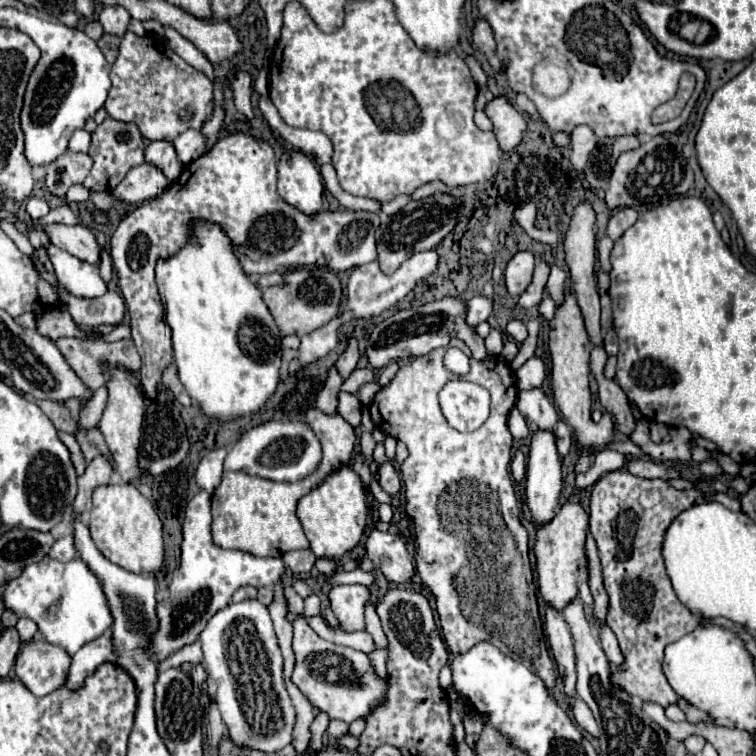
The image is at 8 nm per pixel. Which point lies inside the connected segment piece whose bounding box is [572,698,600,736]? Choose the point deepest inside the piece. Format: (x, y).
(583, 714)

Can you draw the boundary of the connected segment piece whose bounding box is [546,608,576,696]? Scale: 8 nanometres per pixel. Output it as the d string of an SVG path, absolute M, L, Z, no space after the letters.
M546 608L546 636L558 664L558 672L564 678L564 690L568 696L576 696L576 670L574 670L574 648L572 648L572 634L562 616L556 608Z

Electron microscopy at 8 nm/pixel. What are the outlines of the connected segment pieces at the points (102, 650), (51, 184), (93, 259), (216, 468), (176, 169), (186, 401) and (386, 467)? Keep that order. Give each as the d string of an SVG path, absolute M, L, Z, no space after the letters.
M108 632L96 640L90 640L88 644L84 644L84 648L80 648L80 652L76 652L76 656L72 656L68 688L70 690L80 688L84 678L88 674L92 674L102 662L116 662L116 656L112 650L112 640L110 640Z
M64 152L46 166L46 186L50 194L64 196L72 184L82 184L92 168L92 158L84 152Z
M50 224L50 226L42 226L42 230L50 236L50 242L56 244L58 248L70 252L72 256L76 256L88 264L96 264L96 266L100 264L102 246L96 242L94 234L86 226Z
M218 448L210 454L206 454L196 470L196 482L200 488L204 488L206 492L214 492L220 484L222 478L222 462L226 456L226 448Z
M154 140L154 142L150 142L150 144L146 146L144 156L146 156L146 162L156 164L158 168L162 168L162 172L168 176L168 180L178 178L180 172L182 172L182 166L180 166L180 162L178 162L176 148L172 148L172 142Z
M170 364L170 366L164 370L162 384L174 394L174 398L176 398L180 404L190 406L190 396L188 396L188 392L184 392L184 386L180 384L180 378L178 378L178 372L176 372L176 364Z
M388 460L386 464L382 464L378 476L380 476L378 482L380 482L380 486L382 486L384 492L388 492L390 495L395 495L396 492L400 490L400 476L398 476L398 472L394 470L394 466L392 466L390 460Z

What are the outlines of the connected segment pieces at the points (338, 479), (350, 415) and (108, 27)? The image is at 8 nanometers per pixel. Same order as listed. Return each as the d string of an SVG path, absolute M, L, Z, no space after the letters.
M348 464L336 468L336 472L330 472L310 494L300 498L296 514L310 540L310 550L318 558L320 556L342 558L348 550L352 550L360 542L370 518L366 490L362 486L360 476Z
M340 392L338 396L338 414L350 422L354 428L358 428L360 424L360 402L356 396L348 394L348 392Z
M104 6L102 12L98 14L98 22L104 26L104 32L124 36L126 26L130 22L130 14L126 8L120 6Z

